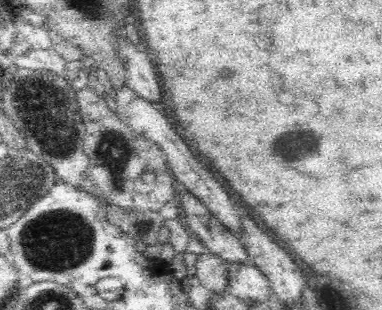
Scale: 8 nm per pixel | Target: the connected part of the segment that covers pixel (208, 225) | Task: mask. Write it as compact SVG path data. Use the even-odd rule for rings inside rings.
M177 186L177 206L190 232L227 262L249 262L239 235L209 211L200 199L183 186Z

